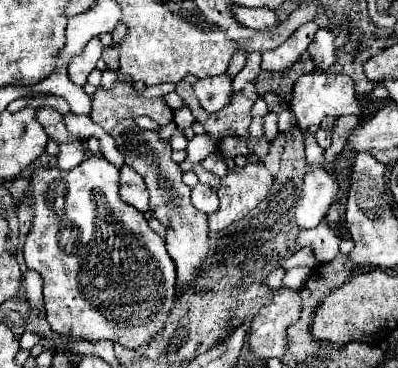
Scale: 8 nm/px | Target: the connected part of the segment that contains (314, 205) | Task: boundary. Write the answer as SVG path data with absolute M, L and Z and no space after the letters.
M313 170L305 176L303 198L295 208L295 218L301 228L315 228L337 200L341 188L327 170Z

